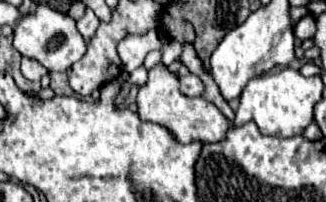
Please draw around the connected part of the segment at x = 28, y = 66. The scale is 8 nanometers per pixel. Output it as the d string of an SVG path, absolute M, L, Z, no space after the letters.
M22 57L22 75L30 81L40 81L42 75L46 75L46 67L42 67L36 59L28 59L28 57Z

